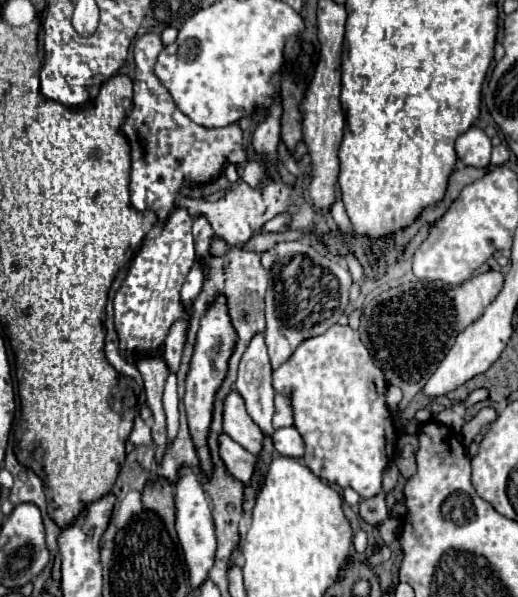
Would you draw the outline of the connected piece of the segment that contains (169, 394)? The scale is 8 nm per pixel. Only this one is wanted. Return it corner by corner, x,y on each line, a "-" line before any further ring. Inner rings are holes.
170,373
164,387
164,409
168,423
168,439
174,441
178,433
178,395
176,395
176,375

